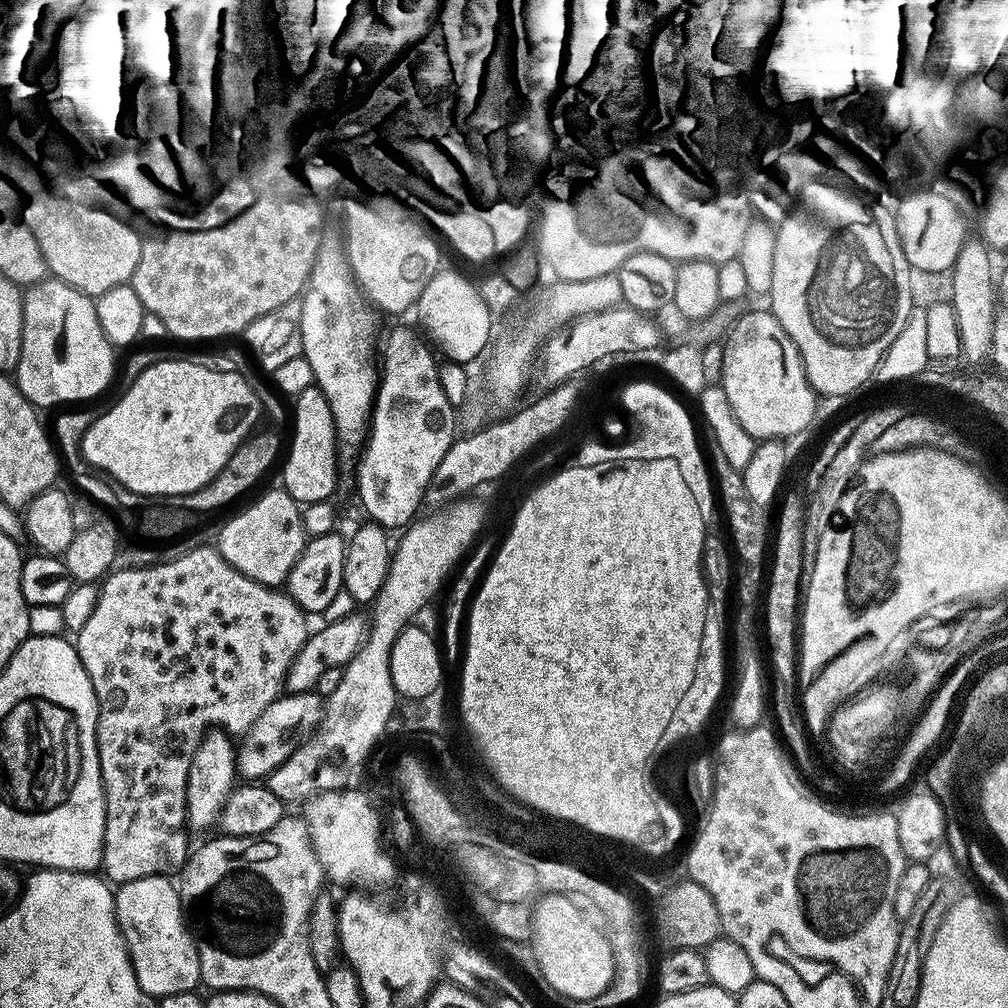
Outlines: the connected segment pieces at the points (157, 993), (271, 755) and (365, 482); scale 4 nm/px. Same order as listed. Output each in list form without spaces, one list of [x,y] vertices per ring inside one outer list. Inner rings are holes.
[[[166,876],[138,878],[119,885],[114,892],[116,921],[128,944],[138,986],[153,998],[190,992],[201,983],[198,940],[190,927],[181,889],[172,883]]]
[[[315,691],[284,694],[270,706],[266,706],[256,725],[248,731],[246,739],[239,745],[236,753],[239,775],[249,776],[246,778],[252,782],[271,775],[280,764],[290,758],[296,748],[312,736],[320,724],[324,709],[325,701]]]
[[[396,328],[388,336],[388,345],[385,348],[383,345],[382,371],[376,385],[376,401],[372,404],[370,427],[358,456],[360,469],[356,472],[356,488],[360,491],[360,504],[368,515],[365,517],[385,530],[404,530],[417,519],[416,511],[420,504],[425,503],[424,491],[428,488],[430,478],[438,462],[446,458],[446,450],[450,450],[453,440],[458,436],[456,416],[452,413],[455,412],[454,406],[448,401],[440,385],[440,364],[433,349],[425,343],[421,333],[416,332],[411,332],[408,328]]]

